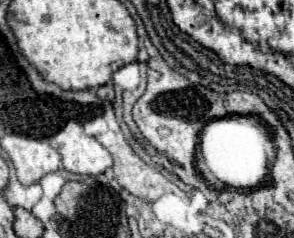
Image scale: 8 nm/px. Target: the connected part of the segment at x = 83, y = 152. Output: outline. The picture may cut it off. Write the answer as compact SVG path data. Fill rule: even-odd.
M68 121L52 139L50 145L60 151L62 165L70 173L100 175L112 167L112 155L98 143L96 137L84 133L78 121Z

